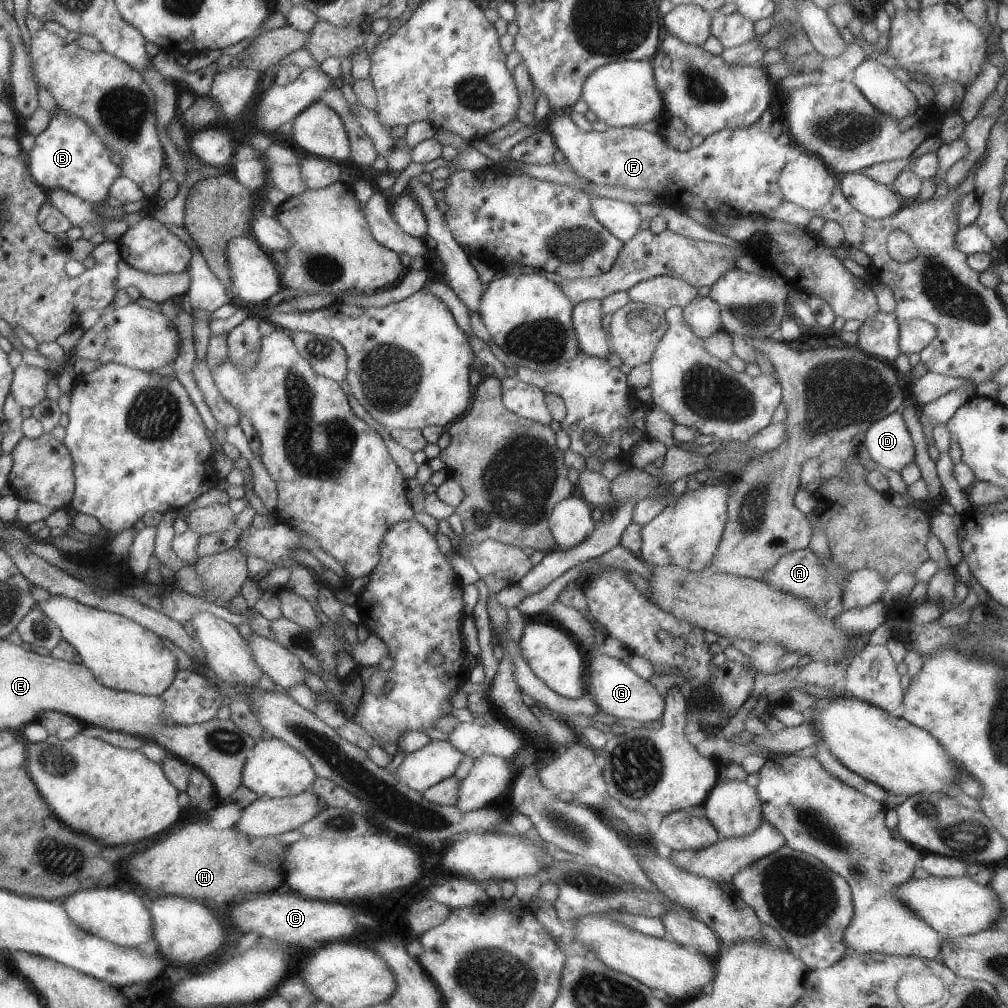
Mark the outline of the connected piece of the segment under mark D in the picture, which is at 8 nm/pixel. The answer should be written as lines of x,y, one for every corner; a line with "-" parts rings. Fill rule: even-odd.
903,406
875,421
864,434
864,446
879,467
899,472
913,463
913,443
901,419

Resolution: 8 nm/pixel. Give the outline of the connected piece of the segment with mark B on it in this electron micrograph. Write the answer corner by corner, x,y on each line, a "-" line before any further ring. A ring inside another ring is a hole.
57,109
26,153
31,178
46,192
61,189
92,205
106,203
109,185
122,176
114,155
83,119

